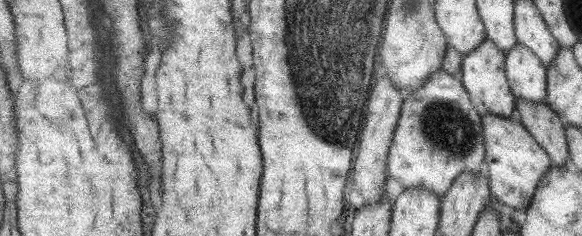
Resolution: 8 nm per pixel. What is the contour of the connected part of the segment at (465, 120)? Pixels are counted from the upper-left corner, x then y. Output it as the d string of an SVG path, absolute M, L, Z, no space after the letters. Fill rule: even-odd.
M438 68L419 89L412 93L402 103L398 126L394 131L390 152L388 153L387 174L406 188L422 186L443 197L452 182L462 172L479 172L485 161L486 143L482 133L482 117L474 109L469 93L462 82L446 70Z

